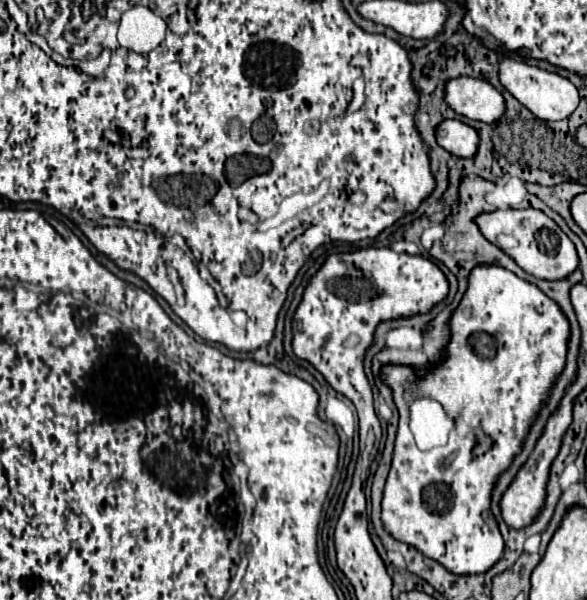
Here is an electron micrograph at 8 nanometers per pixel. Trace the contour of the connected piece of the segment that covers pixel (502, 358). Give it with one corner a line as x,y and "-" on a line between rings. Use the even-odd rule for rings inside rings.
476,266
468,276
468,290
464,292
458,308
452,312
450,320
450,340
446,354
440,362
440,376
456,376
456,398
452,394
436,392
444,398
444,406
454,412
462,412
456,428
450,432
446,446
436,446
432,450
418,450
408,428
408,416
402,416
402,400
396,402
400,412
400,424
396,434
396,446
392,456
392,468
384,488
382,500
382,522
386,532
396,540
416,546
424,556
440,562
454,574
478,574
486,572
496,560
500,560
504,550
504,540
500,536
498,524
490,512
490,490
496,476
512,464
514,454
520,452
522,440
540,404
546,400
546,392
554,378
562,372
566,362
566,342
570,336
570,324
560,312
558,304
552,302
540,288
518,278
514,272
502,266
-
474,332
488,332
496,338
496,356
482,360
474,356
468,338

